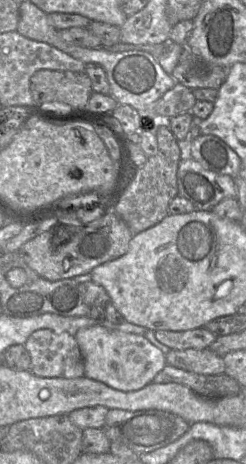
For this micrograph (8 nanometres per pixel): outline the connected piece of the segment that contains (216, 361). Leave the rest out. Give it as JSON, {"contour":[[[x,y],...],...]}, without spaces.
{"contour":[[[211,348],[171,349],[165,354],[168,365],[206,375],[225,373],[223,356],[224,355],[217,354]]]}

